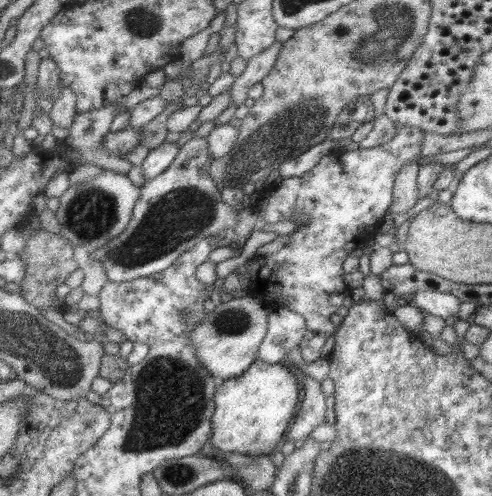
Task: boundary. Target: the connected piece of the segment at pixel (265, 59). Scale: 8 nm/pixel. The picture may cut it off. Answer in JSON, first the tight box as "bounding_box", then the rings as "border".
{"bounding_box":[229,40,283,105],"border":[[[275,40],[267,49],[263,49],[261,53],[247,59],[245,69],[235,77],[235,81],[229,87],[230,105],[243,104],[243,101],[248,97],[249,87],[259,83],[271,71],[281,46],[283,46],[283,41]]]}

